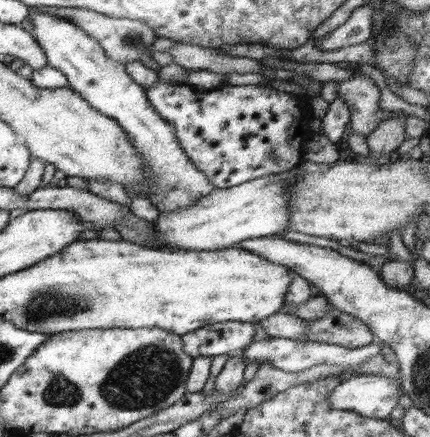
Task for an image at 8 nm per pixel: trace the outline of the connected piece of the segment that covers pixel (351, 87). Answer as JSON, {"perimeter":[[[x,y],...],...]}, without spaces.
{"perimeter":[[[364,73],[353,75],[349,80],[338,81],[337,96],[339,96],[347,105],[350,111],[351,132],[362,134],[365,138],[376,130],[378,124],[383,120],[388,120],[395,114],[394,111],[388,111],[380,108],[380,89],[378,85]]]}

